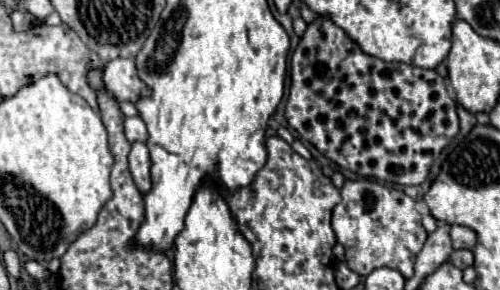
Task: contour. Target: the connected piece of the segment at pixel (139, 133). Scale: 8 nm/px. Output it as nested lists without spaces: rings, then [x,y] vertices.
[[[123,117],[123,133],[131,143],[147,141],[147,129],[145,129],[145,123],[141,121],[141,117]]]

